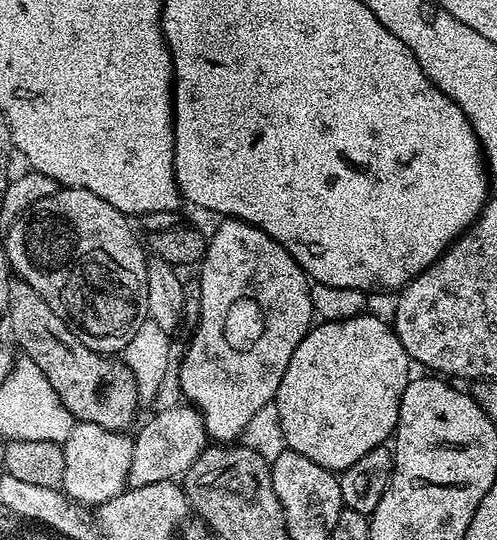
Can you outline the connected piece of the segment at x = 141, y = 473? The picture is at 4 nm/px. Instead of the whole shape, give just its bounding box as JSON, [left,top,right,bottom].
[128,403,209,487]

